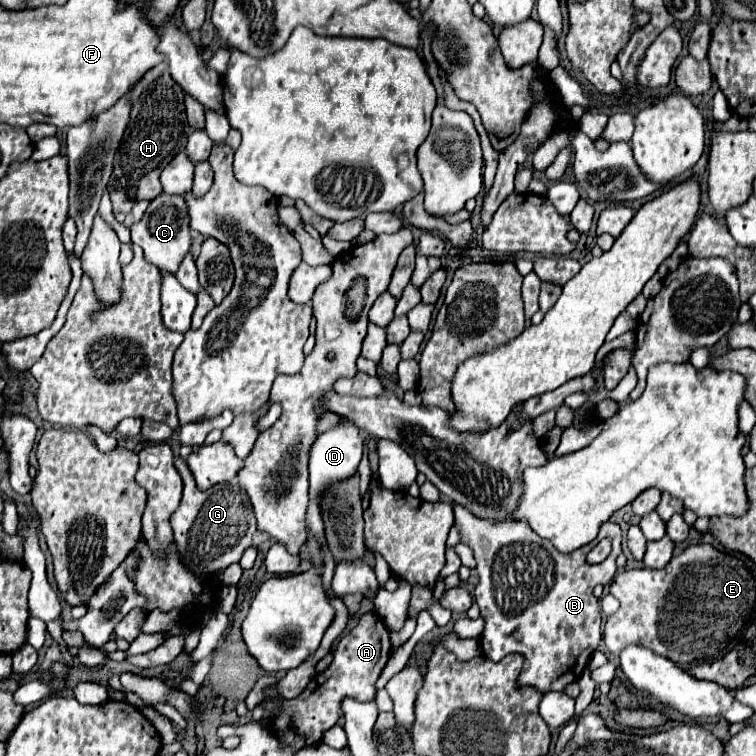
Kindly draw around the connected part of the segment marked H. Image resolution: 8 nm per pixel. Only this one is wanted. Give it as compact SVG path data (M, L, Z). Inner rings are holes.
M163 72L143 90L139 100L133 104L123 142L115 152L113 174L111 182L107 184L107 190L113 202L113 214L119 222L123 222L125 216L131 212L133 202L153 200L163 192L159 176L167 162L171 162L175 154L185 150L187 134L189 124L185 118L185 92L179 84L175 84L169 72Z

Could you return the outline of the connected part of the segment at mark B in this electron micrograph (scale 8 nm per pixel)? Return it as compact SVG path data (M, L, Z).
M453 504L453 512L461 542L471 546L477 562L479 584L475 588L475 600L485 618L485 630L481 634L483 654L499 662L505 654L519 652L525 656L521 684L533 684L543 694L563 692L568 684L578 680L589 657L598 649L603 618L593 588L601 584L601 580L615 576L615 560L621 554L623 540L619 524L603 522L597 542L609 536L613 550L605 562L589 564L587 552L595 542L571 554L559 554L559 550L545 538L539 538L527 522L479 520L457 504Z

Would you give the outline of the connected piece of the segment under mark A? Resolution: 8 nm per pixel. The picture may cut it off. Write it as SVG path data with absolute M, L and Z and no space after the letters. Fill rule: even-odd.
M369 610L357 618L357 626L337 642L331 666L325 672L317 674L301 696L285 700L283 712L269 706L269 712L265 716L271 718L271 728L281 742L293 746L295 750L317 744L323 738L323 732L333 726L333 720L337 720L337 704L345 696L361 702L369 702L375 698L375 682L391 656L391 638L387 626L373 614L375 612Z

